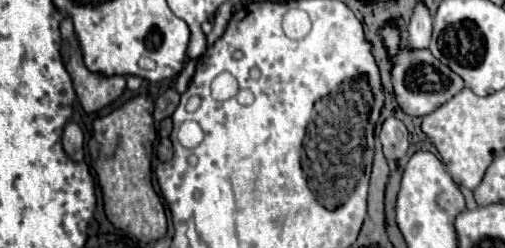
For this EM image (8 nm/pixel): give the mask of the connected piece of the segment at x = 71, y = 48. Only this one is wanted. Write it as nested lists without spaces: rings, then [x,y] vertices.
[[[64,17],[60,27],[62,27],[62,59],[74,81],[78,101],[82,103],[84,111],[88,111],[88,113],[98,111],[100,107],[112,103],[116,97],[122,95],[122,91],[126,87],[126,77],[124,75],[106,77],[102,73],[88,71],[84,65],[84,59],[82,59],[80,43],[74,35],[72,19]]]

